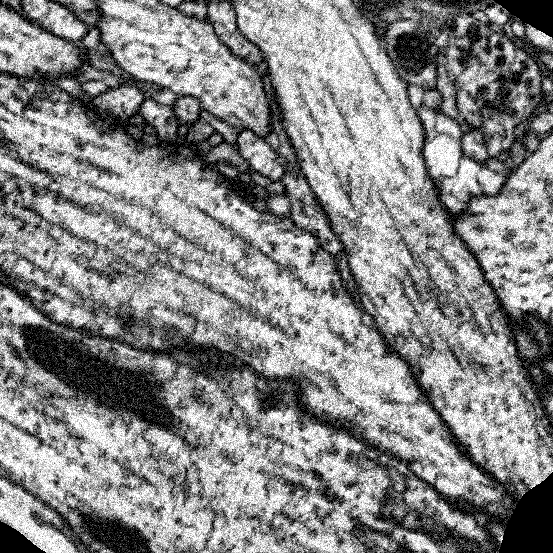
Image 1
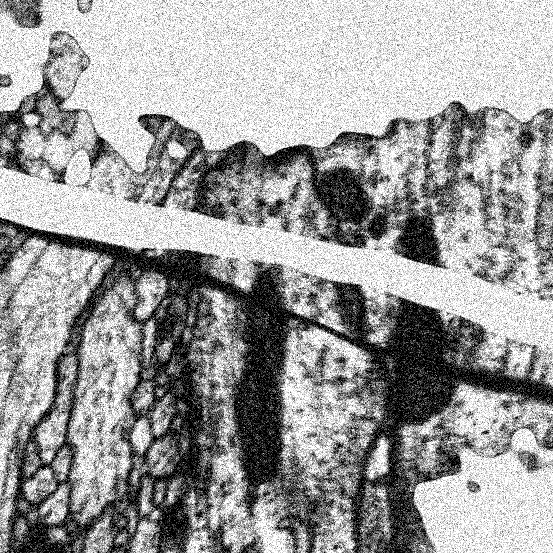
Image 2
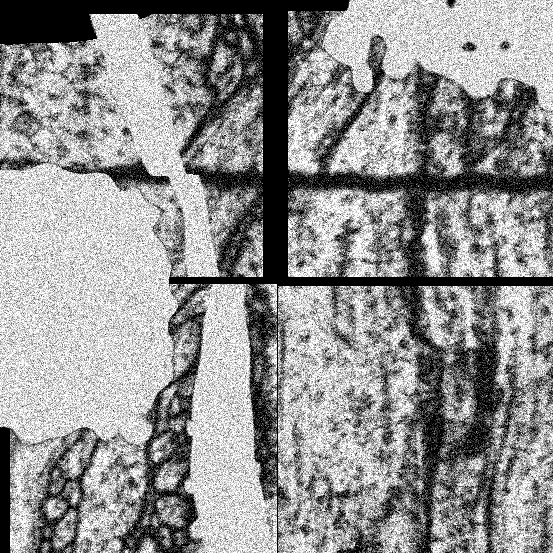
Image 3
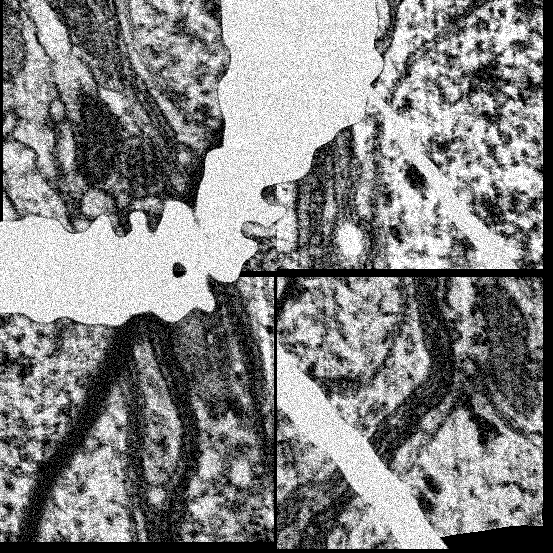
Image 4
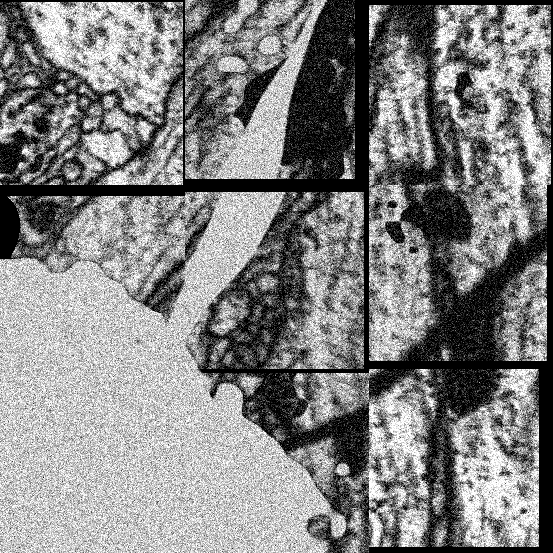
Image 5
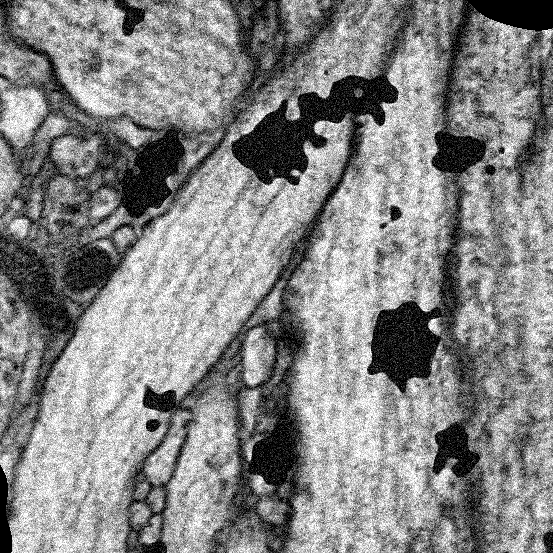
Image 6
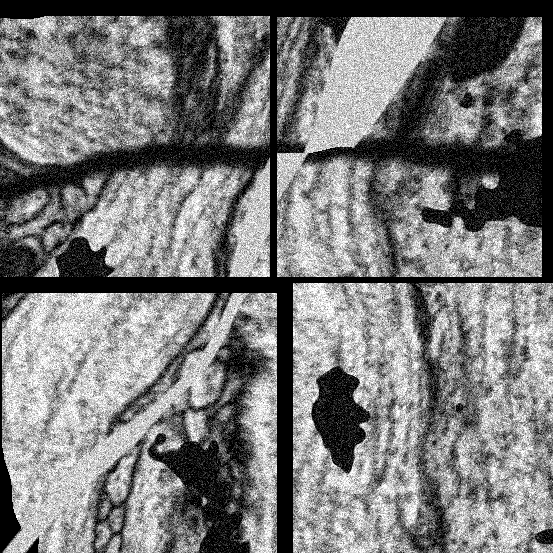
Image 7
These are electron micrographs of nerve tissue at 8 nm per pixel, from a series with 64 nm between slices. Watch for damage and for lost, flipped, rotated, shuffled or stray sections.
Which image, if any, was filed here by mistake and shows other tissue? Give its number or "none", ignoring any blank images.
4

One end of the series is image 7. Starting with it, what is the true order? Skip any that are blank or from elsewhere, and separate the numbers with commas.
7, 6, 3, 1, 5, 2

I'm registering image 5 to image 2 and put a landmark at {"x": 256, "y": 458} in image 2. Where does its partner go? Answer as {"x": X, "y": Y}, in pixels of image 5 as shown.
{"x": 344, "y": 455}

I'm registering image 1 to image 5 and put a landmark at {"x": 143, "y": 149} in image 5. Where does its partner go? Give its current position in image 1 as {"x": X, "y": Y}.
{"x": 426, "y": 188}

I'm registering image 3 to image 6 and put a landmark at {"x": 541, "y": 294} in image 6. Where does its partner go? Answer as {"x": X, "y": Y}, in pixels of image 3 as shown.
{"x": 505, "y": 290}

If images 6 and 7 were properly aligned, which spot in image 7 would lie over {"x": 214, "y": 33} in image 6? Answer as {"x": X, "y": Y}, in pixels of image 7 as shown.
{"x": 148, "y": 86}

